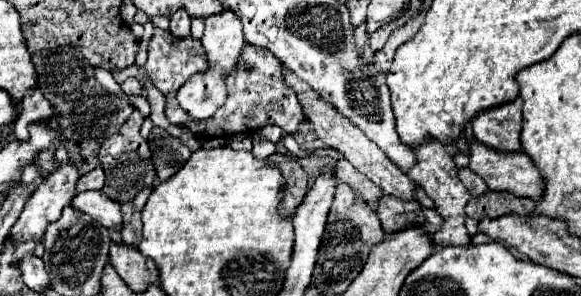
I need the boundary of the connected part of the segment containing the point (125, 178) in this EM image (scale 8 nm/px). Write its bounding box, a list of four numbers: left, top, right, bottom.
[100,108,154,202]

